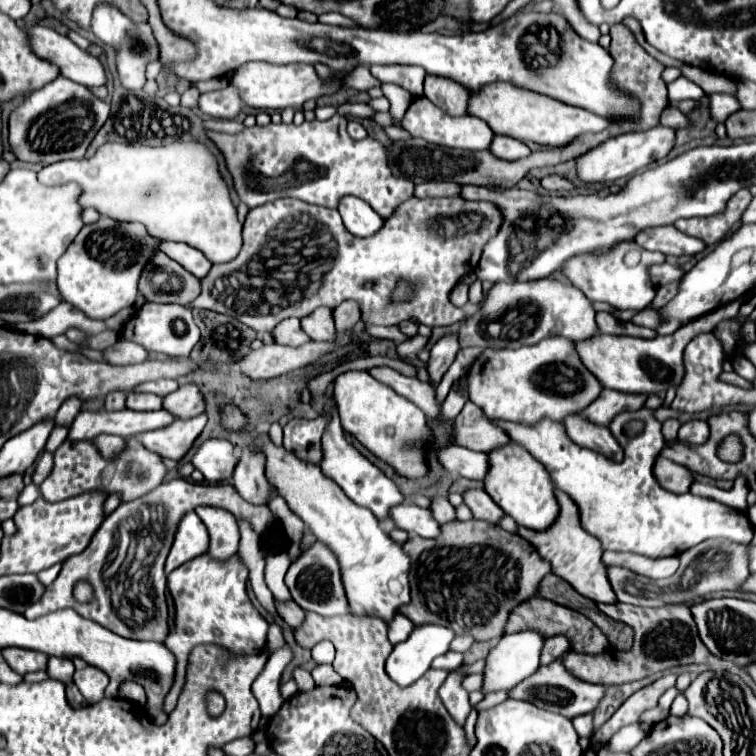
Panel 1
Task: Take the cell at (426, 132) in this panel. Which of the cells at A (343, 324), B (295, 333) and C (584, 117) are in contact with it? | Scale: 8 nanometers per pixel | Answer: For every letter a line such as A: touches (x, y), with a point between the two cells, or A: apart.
A: apart
B: apart
C: touches (484, 121)

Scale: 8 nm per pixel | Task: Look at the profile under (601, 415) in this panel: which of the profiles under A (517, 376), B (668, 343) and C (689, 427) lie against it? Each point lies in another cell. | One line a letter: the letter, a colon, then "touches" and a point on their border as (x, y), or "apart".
A: touches (592, 402)
B: touches (626, 393)
C: apart

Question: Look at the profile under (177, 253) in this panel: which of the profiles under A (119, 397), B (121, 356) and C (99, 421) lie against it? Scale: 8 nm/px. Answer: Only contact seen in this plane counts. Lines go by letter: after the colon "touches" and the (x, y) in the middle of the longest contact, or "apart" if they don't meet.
A: apart
B: apart
C: apart

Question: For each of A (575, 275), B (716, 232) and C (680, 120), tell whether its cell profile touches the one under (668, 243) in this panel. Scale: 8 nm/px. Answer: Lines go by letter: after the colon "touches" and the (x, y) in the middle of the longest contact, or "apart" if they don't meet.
A: touches (648, 249)
B: touches (690, 234)
C: apart

